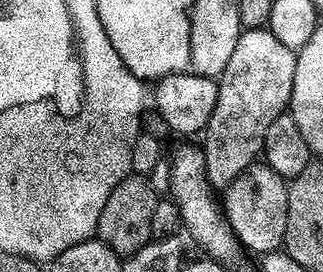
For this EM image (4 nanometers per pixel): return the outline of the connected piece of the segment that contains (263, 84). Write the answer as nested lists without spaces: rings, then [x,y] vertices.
[[[243,30],[233,46],[232,55],[229,56],[225,68],[218,76],[217,104],[213,113],[206,122],[206,128],[201,132],[204,142],[201,149],[205,156],[206,175],[212,187],[225,188],[240,172],[252,165],[263,145],[264,133],[269,124],[280,114],[284,113],[290,105],[292,94],[293,72],[295,71],[294,51],[281,44],[270,30]]]

